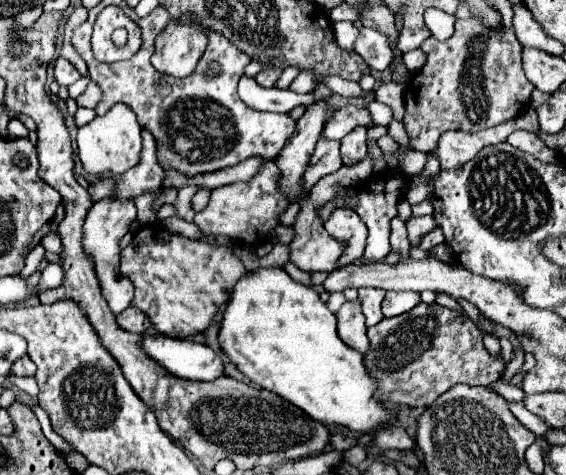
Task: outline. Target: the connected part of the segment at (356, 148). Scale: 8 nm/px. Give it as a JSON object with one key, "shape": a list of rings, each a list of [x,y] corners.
{"shape":[[[357,128],[349,132],[349,136],[341,138],[341,158],[343,164],[355,164],[367,154],[367,138],[365,138],[367,128]]]}

